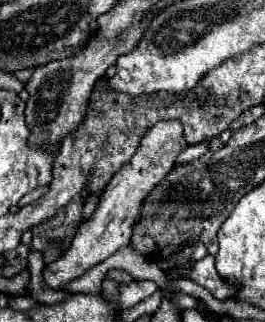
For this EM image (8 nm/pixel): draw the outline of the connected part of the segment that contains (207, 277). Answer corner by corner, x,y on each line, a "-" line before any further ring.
205,256
203,260
197,260
197,264
193,264
193,270
189,274
191,280
195,280
197,284
205,286
217,300
227,300
231,298
231,288
233,284
227,284
227,280
223,280
217,270
215,270
215,258
213,256

